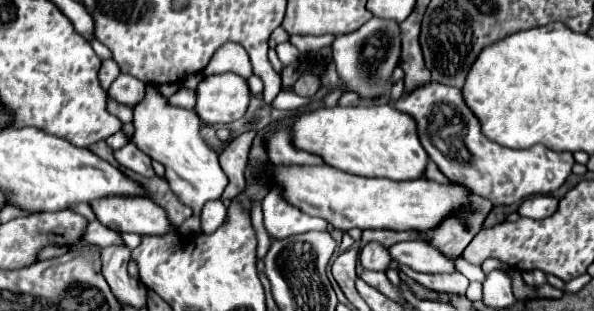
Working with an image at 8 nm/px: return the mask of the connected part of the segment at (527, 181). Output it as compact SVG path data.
M431 81L429 85L403 95L393 107L409 113L417 121L423 149L447 179L469 187L493 205L511 205L529 195L547 195L559 189L571 175L571 167L575 163L573 153L553 153L543 145L529 149L505 149L489 141L481 133L481 125L465 105L459 89Z

